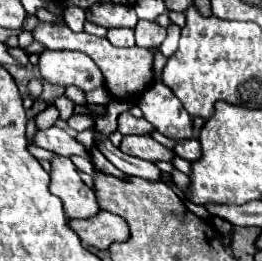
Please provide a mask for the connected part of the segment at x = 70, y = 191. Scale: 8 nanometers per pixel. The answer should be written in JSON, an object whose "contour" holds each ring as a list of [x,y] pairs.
{"contour":[[[63,155],[51,159],[51,193],[63,201],[65,215],[69,219],[93,217],[99,211],[95,193],[81,181],[73,161]]]}

